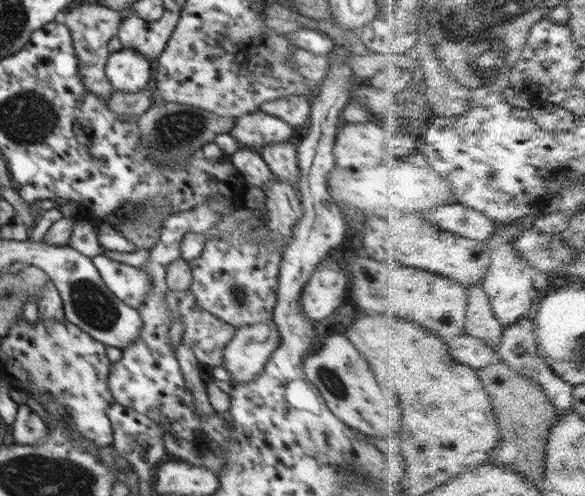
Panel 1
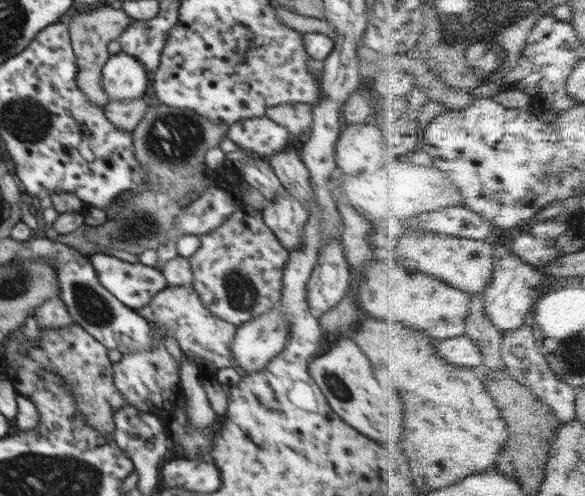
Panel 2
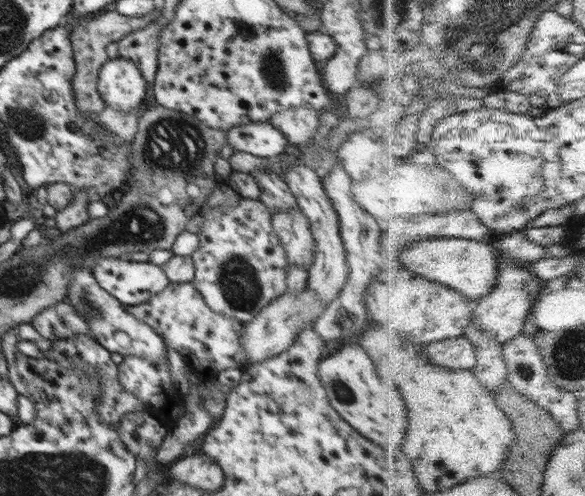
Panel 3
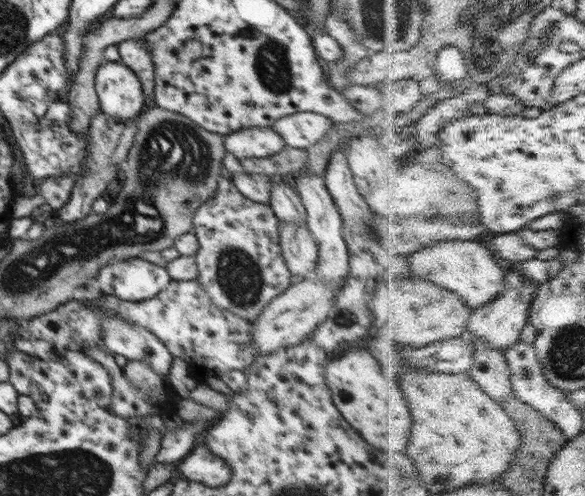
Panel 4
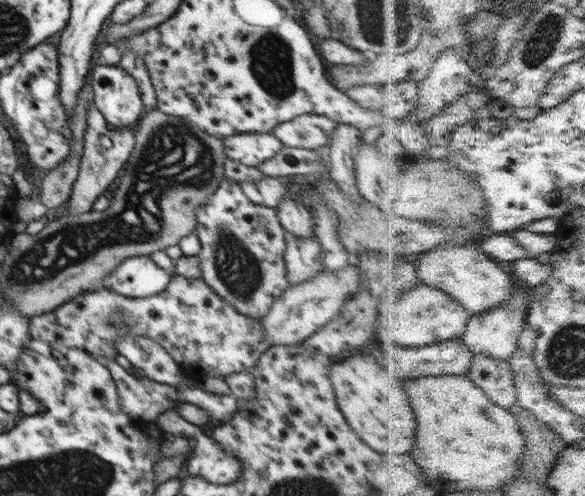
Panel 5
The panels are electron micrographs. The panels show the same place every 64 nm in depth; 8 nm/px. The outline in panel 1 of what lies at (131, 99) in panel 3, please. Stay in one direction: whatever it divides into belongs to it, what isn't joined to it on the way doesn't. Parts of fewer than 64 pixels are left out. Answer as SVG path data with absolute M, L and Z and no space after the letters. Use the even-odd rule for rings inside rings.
M123 48L110 53L105 72L114 92L138 93L148 86L152 68L141 52Z

